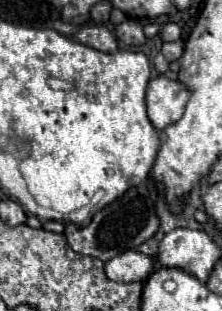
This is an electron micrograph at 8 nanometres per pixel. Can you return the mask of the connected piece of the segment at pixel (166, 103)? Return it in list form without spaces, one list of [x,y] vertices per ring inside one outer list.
[[[158,75],[148,83],[146,107],[148,119],[156,131],[164,131],[168,125],[182,117],[188,95],[190,93],[178,81],[170,81],[164,75]]]

